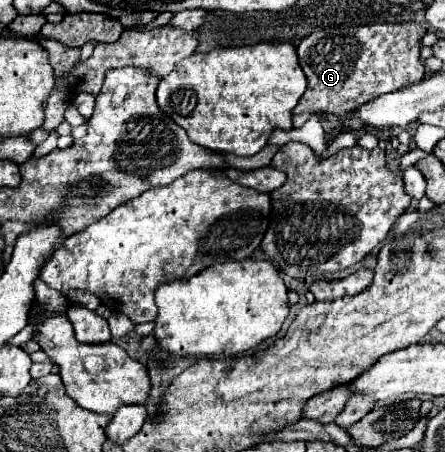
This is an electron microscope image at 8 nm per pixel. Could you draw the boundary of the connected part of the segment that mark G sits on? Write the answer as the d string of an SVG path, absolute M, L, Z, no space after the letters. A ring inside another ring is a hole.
M404 22L328 28L306 36L298 46L298 58L308 78L308 90L294 108L294 126L300 128L314 112L332 112L342 116L380 94L396 92L420 82L426 68L420 60L418 40L424 34L424 26Z

